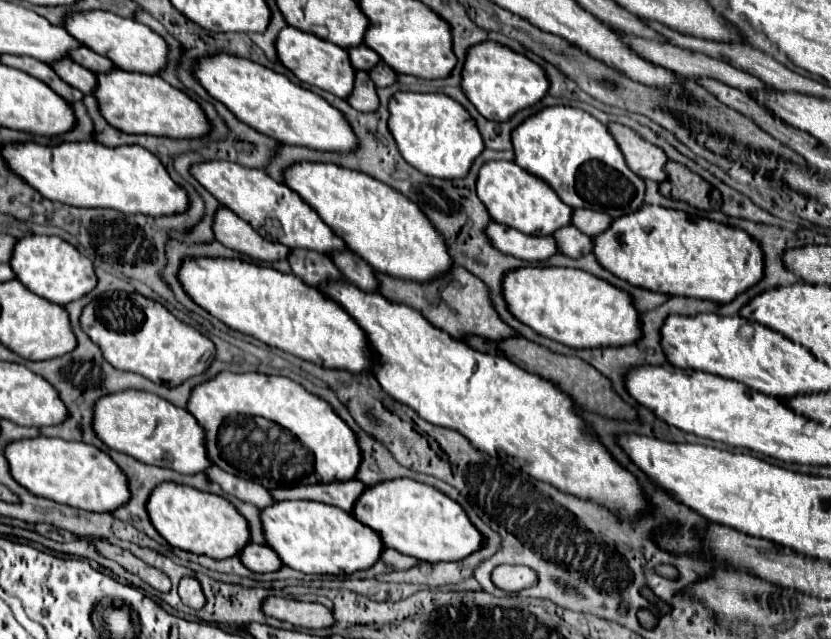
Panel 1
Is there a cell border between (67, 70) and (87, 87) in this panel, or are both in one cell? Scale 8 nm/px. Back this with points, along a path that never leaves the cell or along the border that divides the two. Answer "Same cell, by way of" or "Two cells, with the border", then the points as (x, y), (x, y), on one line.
Same cell, by way of (71, 77)

